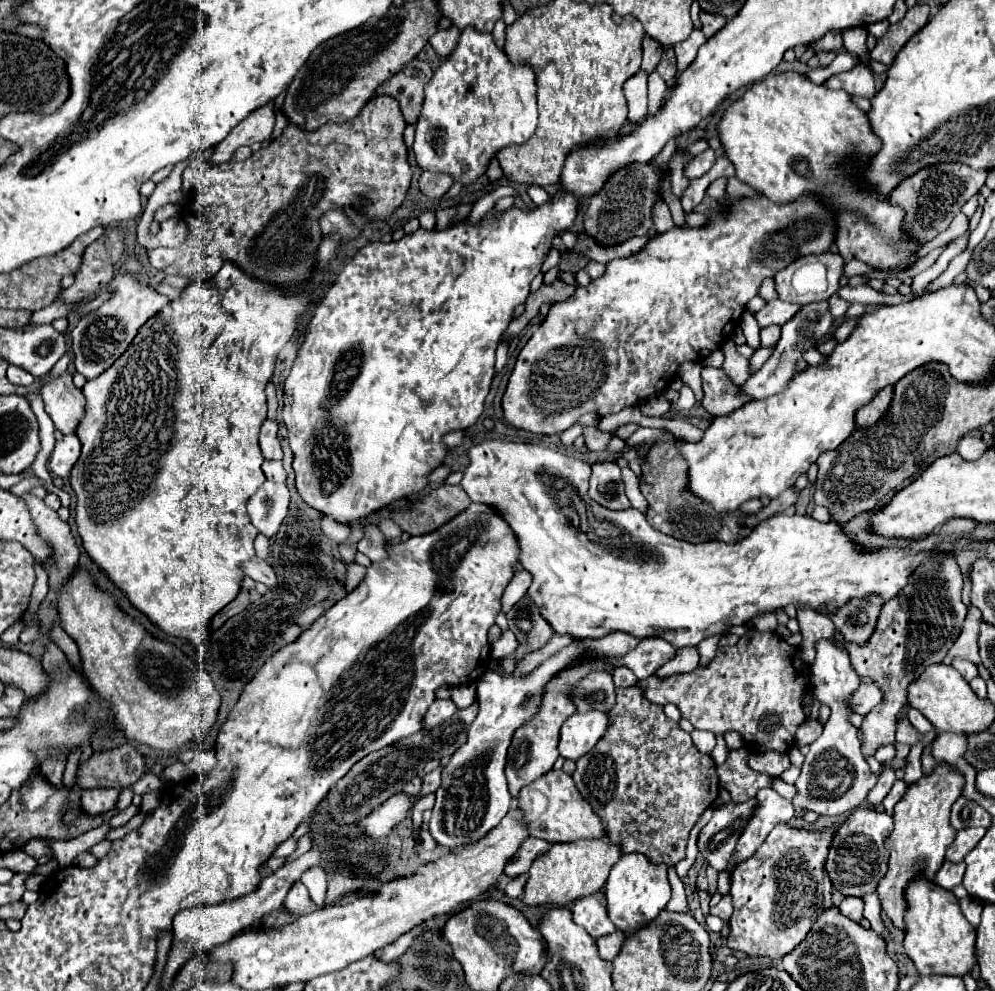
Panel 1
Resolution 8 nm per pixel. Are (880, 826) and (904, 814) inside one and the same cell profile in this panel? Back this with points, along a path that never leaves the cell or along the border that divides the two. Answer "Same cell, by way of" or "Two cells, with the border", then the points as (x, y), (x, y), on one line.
Two cells, with the border (876, 892), (879, 881), (887, 874), (889, 850), (885, 847), (885, 839), (893, 831), (894, 821), (892, 815)

